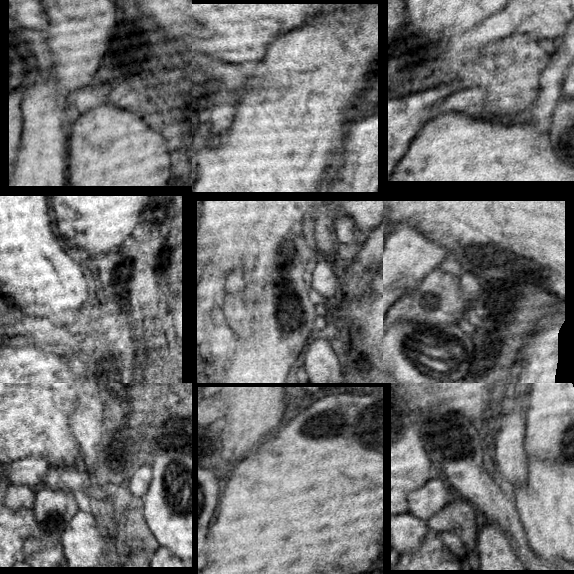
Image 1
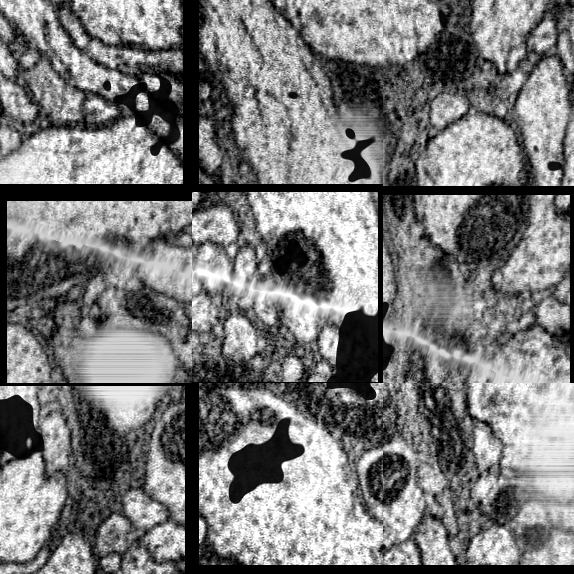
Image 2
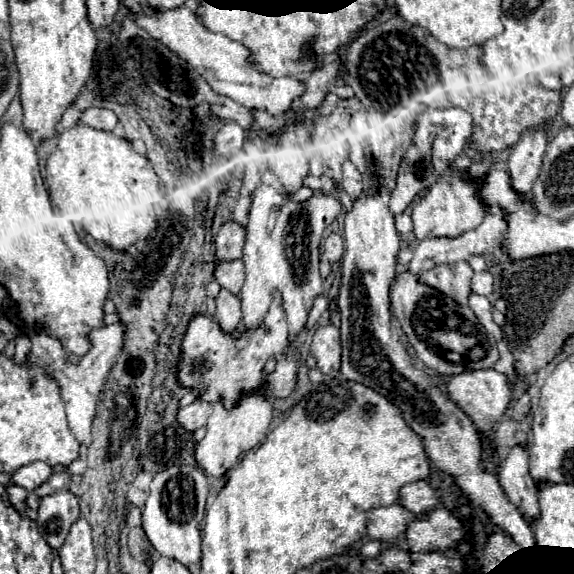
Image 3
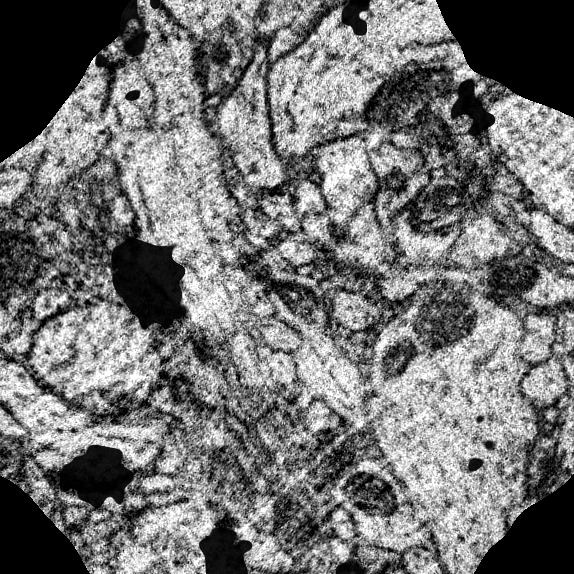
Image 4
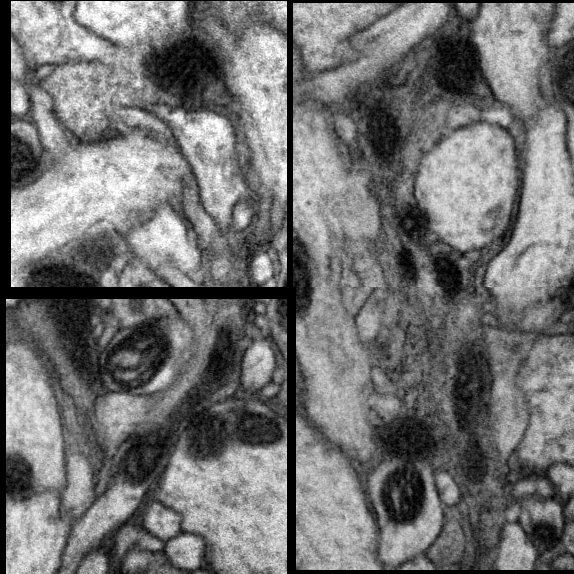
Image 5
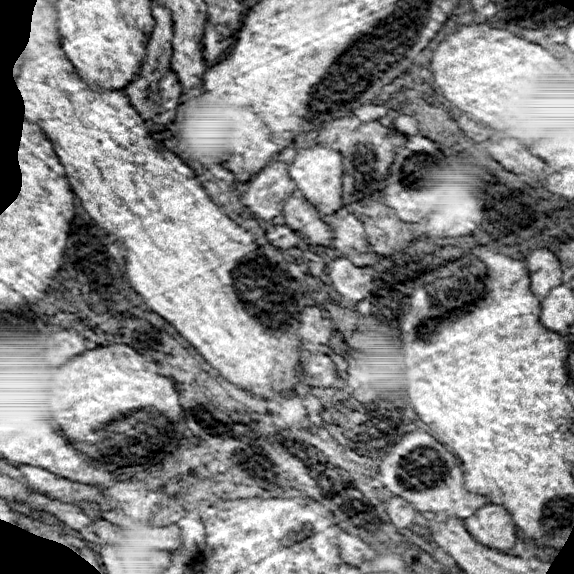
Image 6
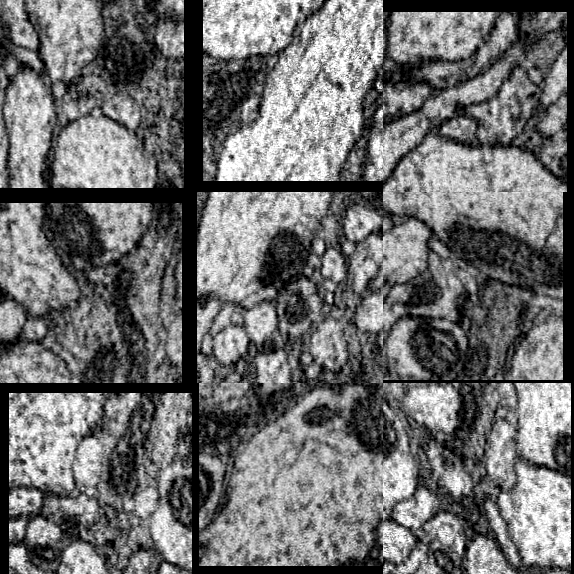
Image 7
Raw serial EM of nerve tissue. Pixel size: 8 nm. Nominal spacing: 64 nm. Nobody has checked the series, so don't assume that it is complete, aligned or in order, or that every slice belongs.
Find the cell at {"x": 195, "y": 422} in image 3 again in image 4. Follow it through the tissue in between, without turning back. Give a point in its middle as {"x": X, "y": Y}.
{"x": 318, "y": 413}

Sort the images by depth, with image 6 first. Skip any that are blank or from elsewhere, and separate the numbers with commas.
6, 2, 7, 4, 1, 5, 3

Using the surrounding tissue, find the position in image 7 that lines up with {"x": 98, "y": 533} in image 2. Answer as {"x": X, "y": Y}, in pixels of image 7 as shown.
{"x": 458, "y": 533}

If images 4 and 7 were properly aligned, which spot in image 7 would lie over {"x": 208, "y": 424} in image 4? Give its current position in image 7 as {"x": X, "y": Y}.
{"x": 120, "y": 326}

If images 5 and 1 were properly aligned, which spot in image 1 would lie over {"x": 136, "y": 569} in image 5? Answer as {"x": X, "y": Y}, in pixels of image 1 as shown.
{"x": 452, "y": 548}

